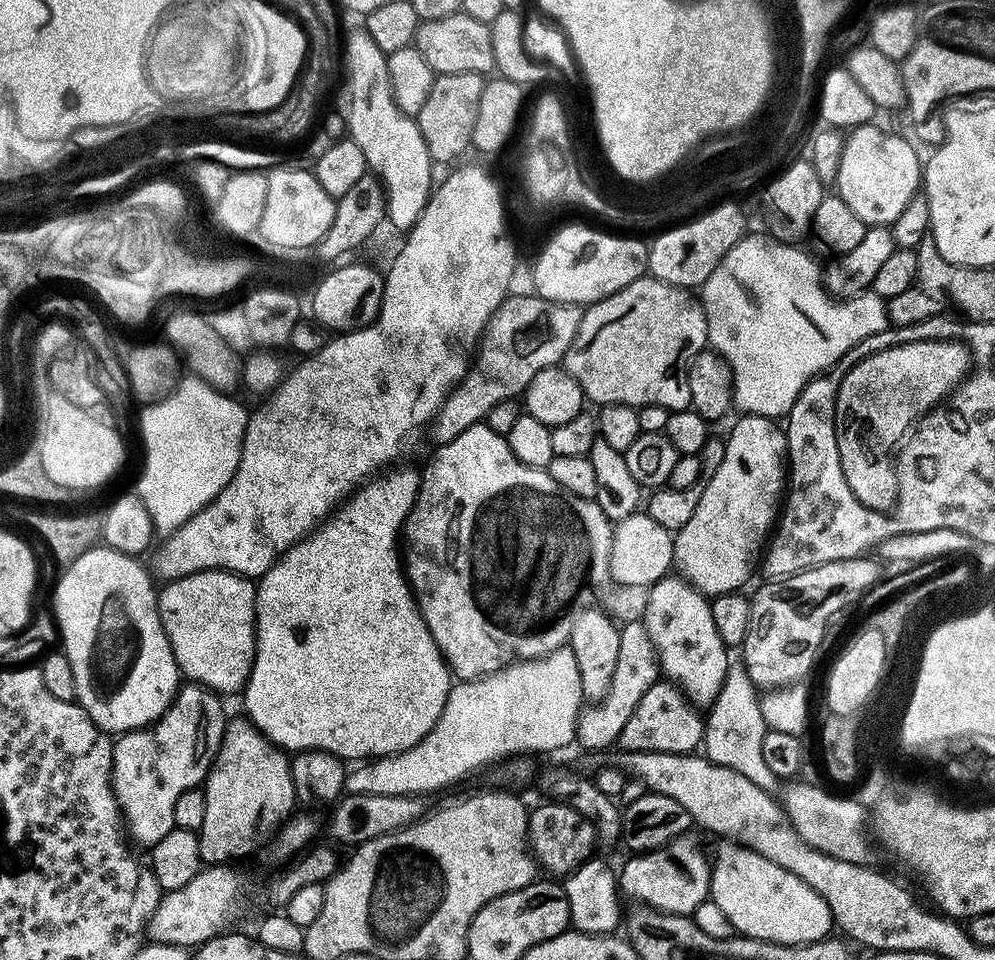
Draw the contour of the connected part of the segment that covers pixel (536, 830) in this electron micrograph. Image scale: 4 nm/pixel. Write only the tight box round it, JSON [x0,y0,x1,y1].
[528,802,598,878]

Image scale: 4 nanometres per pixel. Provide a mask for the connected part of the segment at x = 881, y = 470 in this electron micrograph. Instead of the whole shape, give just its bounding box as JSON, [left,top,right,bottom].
[835,340,971,514]

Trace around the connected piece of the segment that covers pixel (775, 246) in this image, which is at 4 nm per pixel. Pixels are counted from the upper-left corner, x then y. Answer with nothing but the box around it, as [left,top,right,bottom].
[702,234,890,418]

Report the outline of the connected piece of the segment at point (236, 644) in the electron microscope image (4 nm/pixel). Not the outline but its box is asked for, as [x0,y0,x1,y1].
[158,570,257,694]

